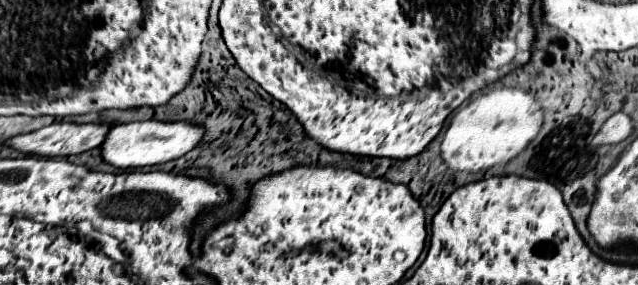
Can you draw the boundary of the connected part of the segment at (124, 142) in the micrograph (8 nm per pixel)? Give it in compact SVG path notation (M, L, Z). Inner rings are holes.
M135 121L135 123L119 123L115 125L103 147L103 159L115 167L121 169L133 169L133 167L151 167L151 165L161 165L173 159L183 157L189 153L193 147L197 147L203 141L205 127L199 123L189 123L189 121Z

